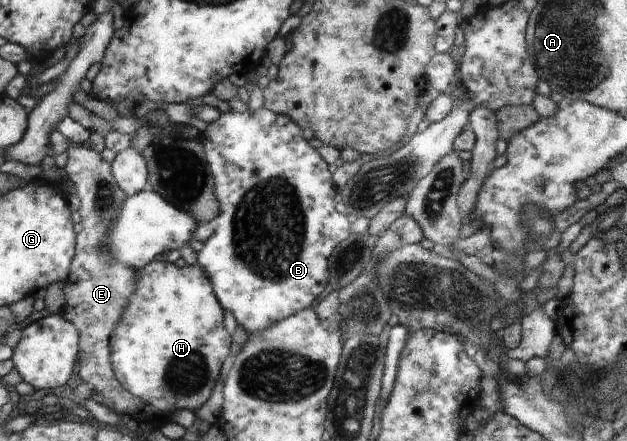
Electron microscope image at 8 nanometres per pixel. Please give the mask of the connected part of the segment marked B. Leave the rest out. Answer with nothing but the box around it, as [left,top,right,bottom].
[187,106,352,336]

